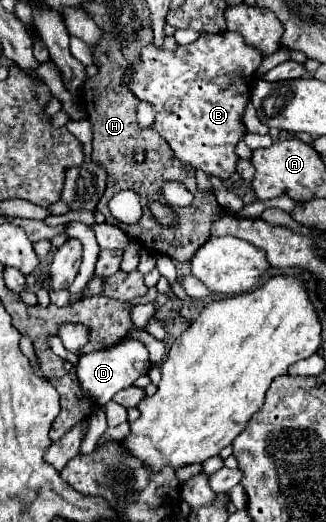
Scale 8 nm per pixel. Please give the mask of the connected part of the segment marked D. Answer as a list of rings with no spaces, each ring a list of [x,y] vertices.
[[[125,339],[123,343],[119,343],[119,347],[109,347],[109,349],[83,355],[77,367],[77,375],[79,375],[81,387],[87,393],[91,393],[91,399],[97,401],[97,405],[105,405],[107,401],[111,401],[111,397],[117,391],[131,387],[135,379],[145,375],[149,369],[151,369],[151,361],[149,361],[147,347],[137,339]]]

